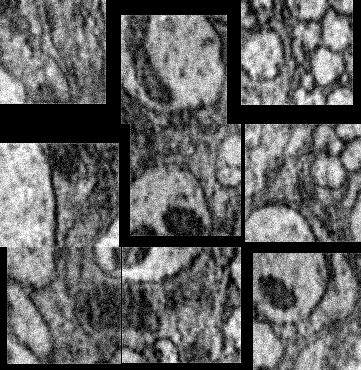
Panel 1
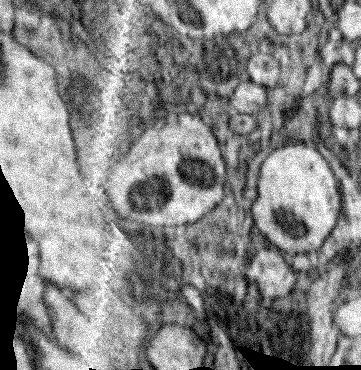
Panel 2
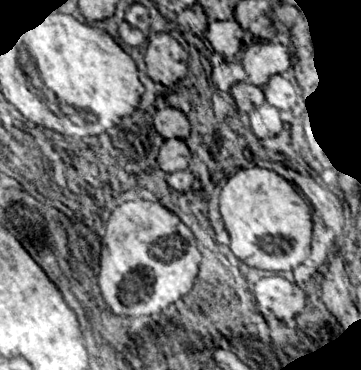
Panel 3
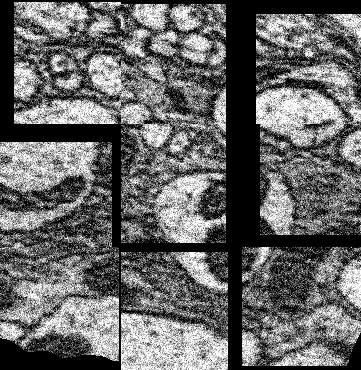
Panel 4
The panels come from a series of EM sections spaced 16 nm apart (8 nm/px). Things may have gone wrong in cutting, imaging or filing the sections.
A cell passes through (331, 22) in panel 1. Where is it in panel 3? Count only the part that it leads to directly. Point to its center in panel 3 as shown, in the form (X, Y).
(219, 5)

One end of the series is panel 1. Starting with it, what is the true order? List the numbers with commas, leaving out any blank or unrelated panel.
1, 2, 4, 3

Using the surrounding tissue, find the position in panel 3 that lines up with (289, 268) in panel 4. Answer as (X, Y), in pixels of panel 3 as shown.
(158, 337)

